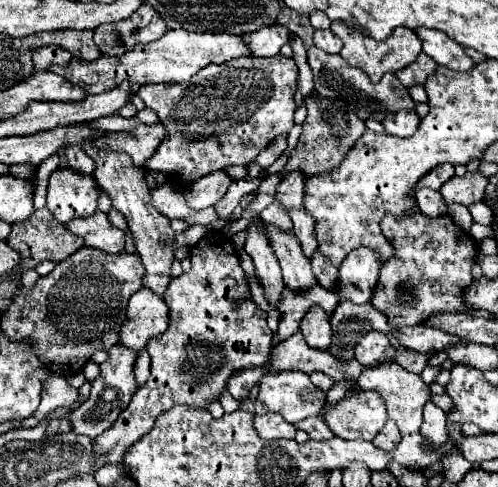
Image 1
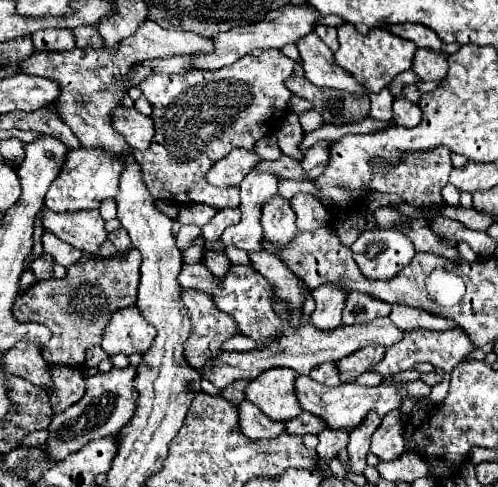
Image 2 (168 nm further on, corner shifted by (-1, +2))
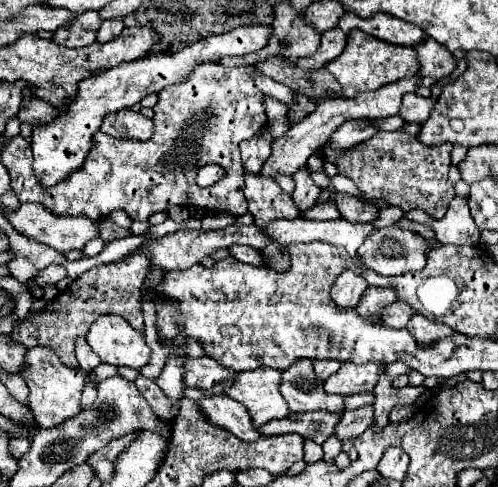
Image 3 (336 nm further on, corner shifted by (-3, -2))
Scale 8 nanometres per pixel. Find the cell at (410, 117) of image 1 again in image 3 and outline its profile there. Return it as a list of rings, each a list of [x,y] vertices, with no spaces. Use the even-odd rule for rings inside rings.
[[[405,93],[403,101],[401,101],[399,115],[405,119],[405,123],[421,125],[429,117],[433,103],[435,103],[435,99],[419,97],[417,93]]]

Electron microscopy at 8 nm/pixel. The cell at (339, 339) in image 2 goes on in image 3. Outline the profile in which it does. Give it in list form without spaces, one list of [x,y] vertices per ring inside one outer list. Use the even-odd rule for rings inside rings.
[[[199,357],[185,361],[185,385],[197,389],[211,389],[219,381],[231,381],[237,377],[235,371],[221,367],[213,357]]]

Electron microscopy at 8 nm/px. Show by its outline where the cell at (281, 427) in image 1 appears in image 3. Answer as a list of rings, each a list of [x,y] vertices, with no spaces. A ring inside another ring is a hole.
[[[213,395],[199,399],[197,403],[201,403],[201,409],[211,423],[231,431],[241,441],[257,441],[261,437],[261,431],[253,427],[253,419],[249,419],[249,411],[245,411],[245,407],[241,407],[235,399],[227,395]]]

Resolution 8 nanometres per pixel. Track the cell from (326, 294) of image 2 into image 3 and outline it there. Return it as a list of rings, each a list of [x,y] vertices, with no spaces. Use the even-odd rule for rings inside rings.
[[[343,271],[331,287],[331,299],[341,309],[355,309],[361,293],[367,289],[367,281],[357,271]]]

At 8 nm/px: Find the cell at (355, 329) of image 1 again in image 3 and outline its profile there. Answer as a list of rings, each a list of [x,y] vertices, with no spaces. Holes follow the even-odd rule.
[[[367,287],[365,293],[361,295],[359,305],[355,307],[359,311],[359,315],[365,321],[379,321],[381,313],[385,307],[389,307],[389,303],[395,301],[395,291],[393,289],[383,289],[383,287]]]

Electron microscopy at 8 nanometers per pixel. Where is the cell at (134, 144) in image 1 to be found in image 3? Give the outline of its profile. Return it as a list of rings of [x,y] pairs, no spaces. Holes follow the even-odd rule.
[[[125,109],[107,115],[101,125],[101,131],[117,139],[149,141],[153,137],[153,121],[133,109]]]

